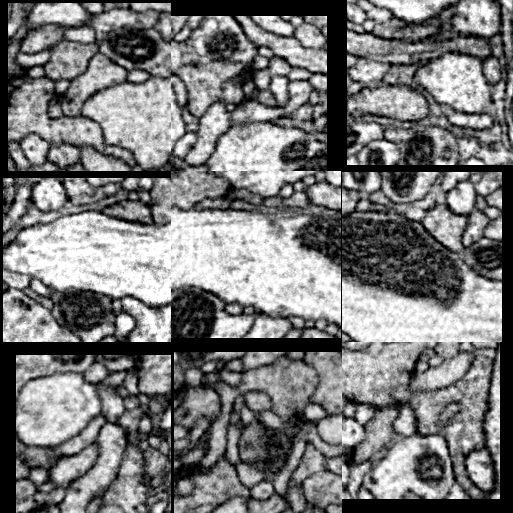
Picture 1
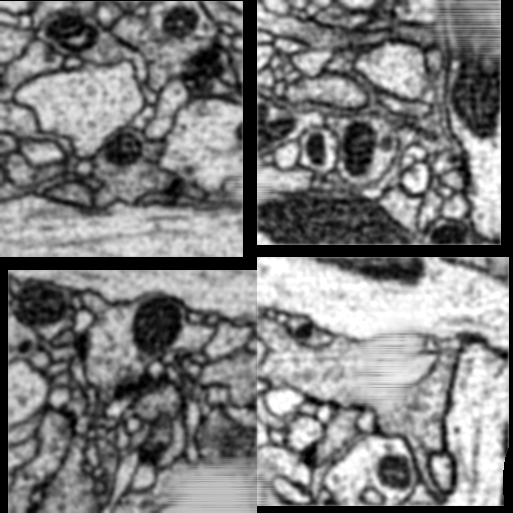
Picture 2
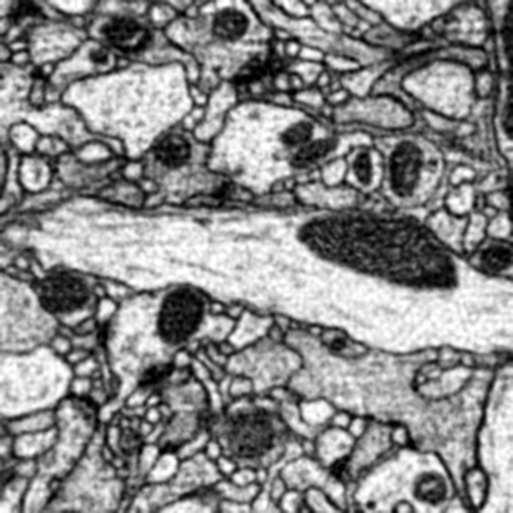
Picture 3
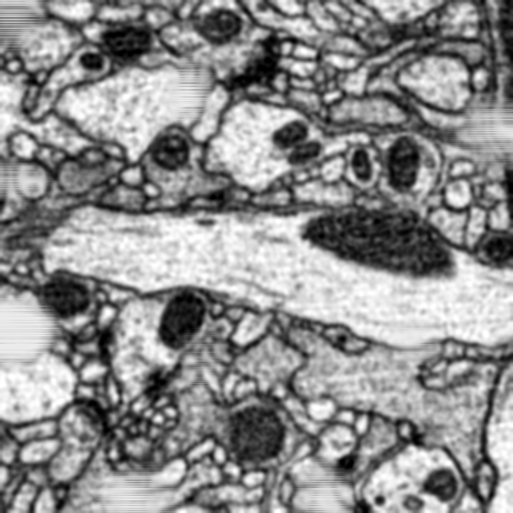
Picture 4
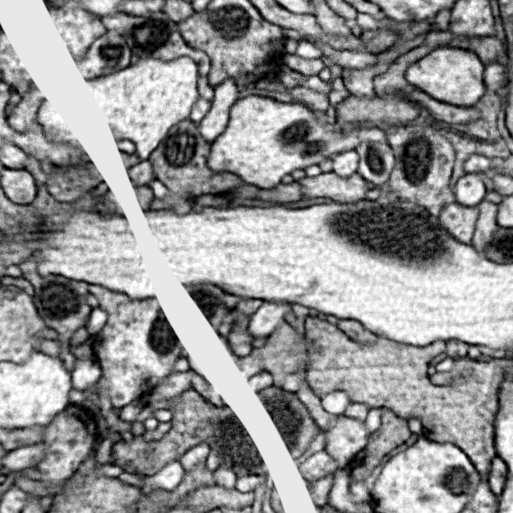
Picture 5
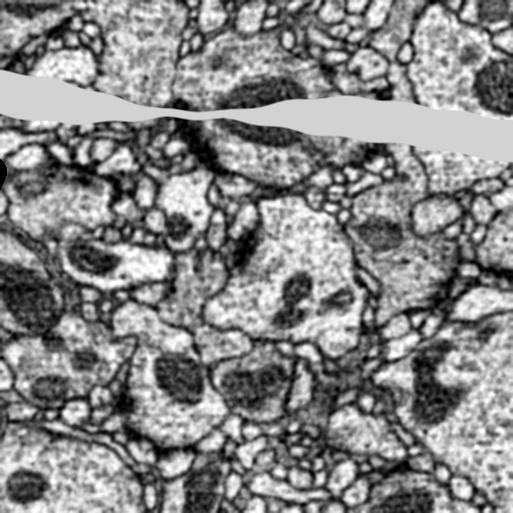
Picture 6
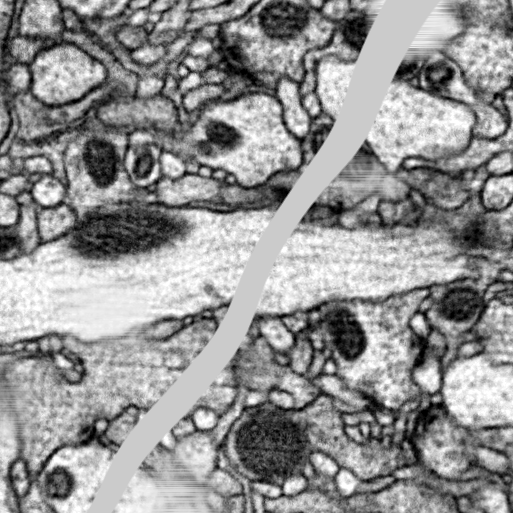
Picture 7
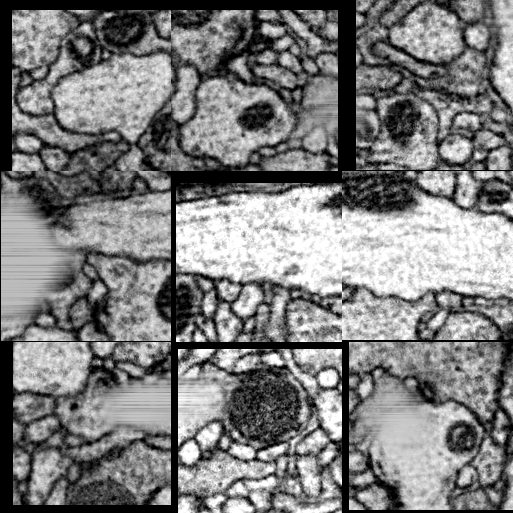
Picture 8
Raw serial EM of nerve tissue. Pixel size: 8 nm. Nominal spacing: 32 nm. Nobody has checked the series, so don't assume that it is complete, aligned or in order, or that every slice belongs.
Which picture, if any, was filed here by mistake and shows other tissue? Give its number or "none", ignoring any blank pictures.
6

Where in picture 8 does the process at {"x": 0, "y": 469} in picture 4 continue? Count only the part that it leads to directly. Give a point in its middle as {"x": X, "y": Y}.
{"x": 17, "y": 463}

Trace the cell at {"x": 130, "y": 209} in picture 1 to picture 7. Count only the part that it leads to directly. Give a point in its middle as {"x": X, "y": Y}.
{"x": 403, "y": 212}

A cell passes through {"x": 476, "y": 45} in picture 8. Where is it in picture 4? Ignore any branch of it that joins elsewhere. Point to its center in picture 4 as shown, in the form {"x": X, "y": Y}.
{"x": 480, "y": 77}

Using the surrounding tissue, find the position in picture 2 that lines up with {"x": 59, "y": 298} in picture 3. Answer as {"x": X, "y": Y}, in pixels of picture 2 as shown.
{"x": 35, "y": 312}

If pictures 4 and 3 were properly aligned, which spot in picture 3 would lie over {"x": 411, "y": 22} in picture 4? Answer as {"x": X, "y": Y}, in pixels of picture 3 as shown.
{"x": 418, "y": 28}

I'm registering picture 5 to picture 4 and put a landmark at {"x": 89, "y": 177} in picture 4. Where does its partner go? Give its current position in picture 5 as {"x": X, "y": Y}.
{"x": 78, "y": 182}

